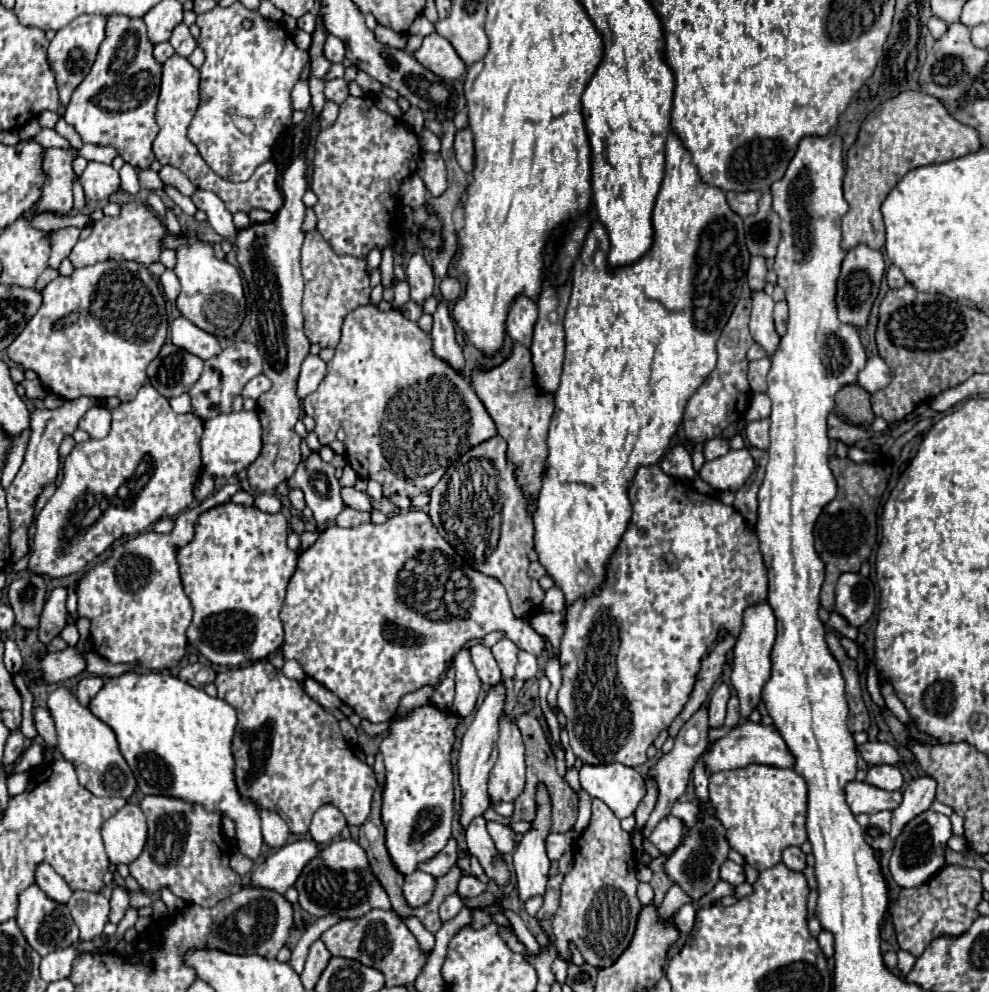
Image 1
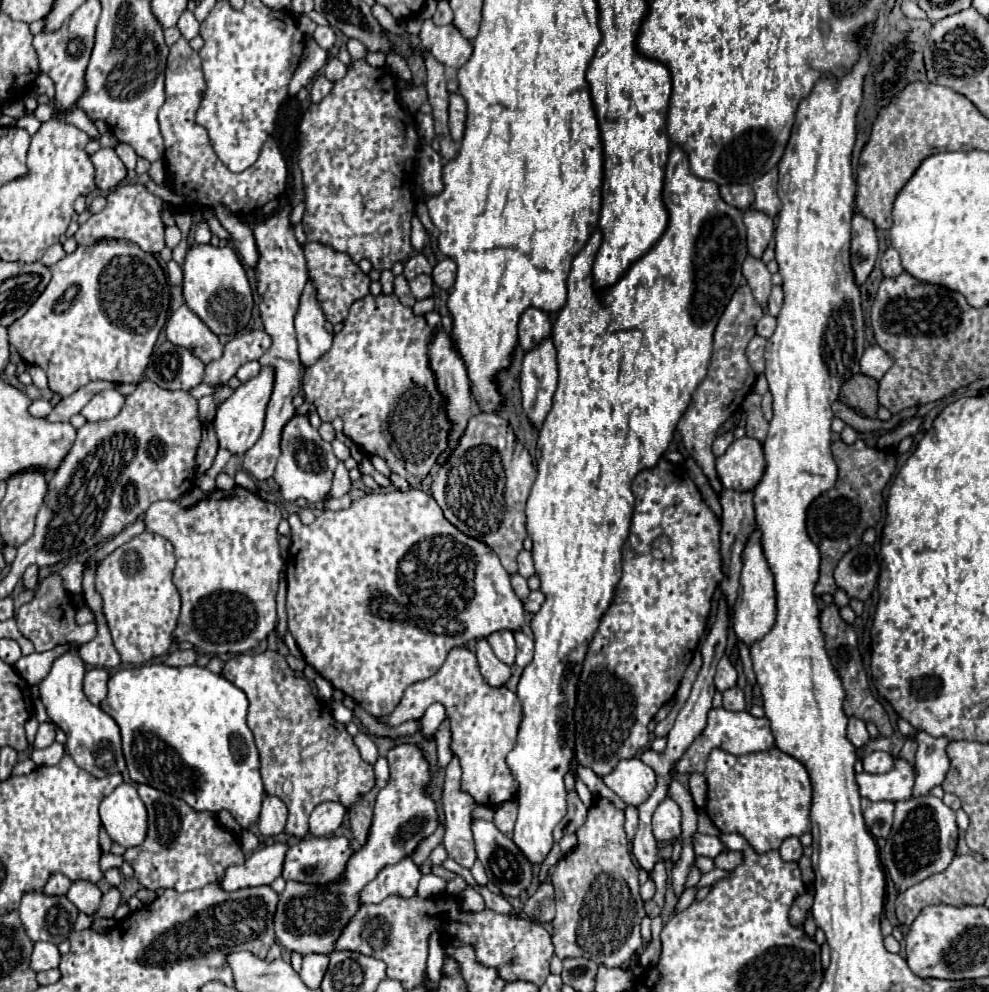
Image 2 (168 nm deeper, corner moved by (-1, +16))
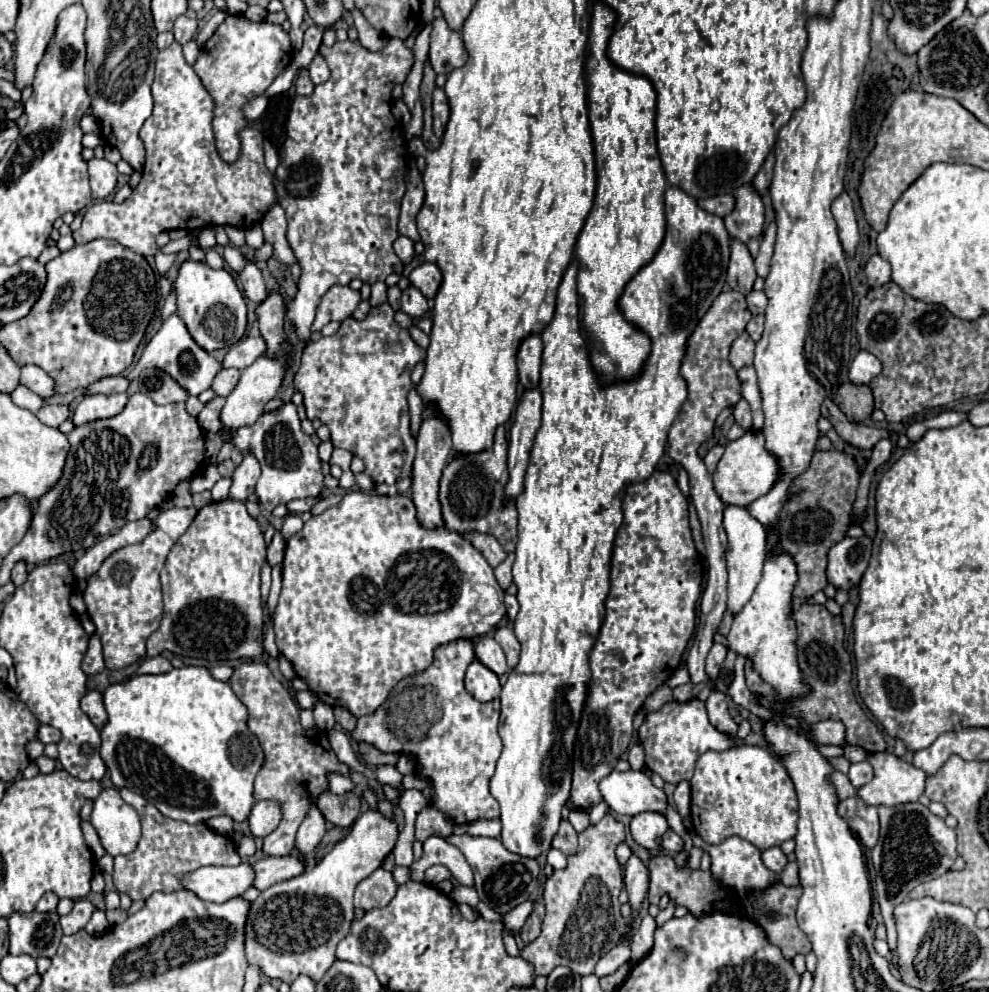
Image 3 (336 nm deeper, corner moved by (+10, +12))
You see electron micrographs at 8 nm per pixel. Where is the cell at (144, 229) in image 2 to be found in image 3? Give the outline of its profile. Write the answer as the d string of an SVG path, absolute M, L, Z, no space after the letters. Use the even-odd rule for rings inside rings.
M178 42L158 52L152 96L152 116L140 130L140 138L146 146L146 164L140 184L132 190L130 198L120 204L100 200L88 206L82 226L72 232L76 244L110 238L140 256L154 256L158 252L156 236L160 232L228 224L250 228L260 222L270 204L276 202L272 176L264 164L264 136L258 128L240 132L242 154L234 164L220 160L210 126L214 102L194 68L184 60Z

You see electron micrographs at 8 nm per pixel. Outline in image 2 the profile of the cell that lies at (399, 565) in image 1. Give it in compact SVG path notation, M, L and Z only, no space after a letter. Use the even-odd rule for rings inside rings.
M417 488L411 490L395 490L395 492L369 492L363 498L355 500L349 508L329 512L325 510L313 524L303 524L297 513L288 517L291 528L290 538L293 540L288 550L287 558L287 616L291 620L291 634L303 654L307 656L307 664L313 666L325 680L333 684L333 688L341 690L345 696L351 696L361 708L365 708L373 716L383 716L387 712L393 712L399 704L403 692L407 686L419 680L431 678L441 664L447 658L447 652L455 646L463 646L469 640L487 638L489 634L497 630L519 630L523 626L523 602L515 596L509 574L501 566L499 556L485 544L479 542L461 530L457 530L445 516L439 504L431 494L425 494Z

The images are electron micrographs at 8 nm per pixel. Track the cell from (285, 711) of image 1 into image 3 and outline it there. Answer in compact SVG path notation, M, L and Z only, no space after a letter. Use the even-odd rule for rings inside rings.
M262 660L238 664L228 680L234 694L248 708L248 730L260 740L264 748L264 764L254 782L256 800L274 800L282 808L282 822L264 838L264 852L270 856L286 856L294 850L294 836L320 792L328 790L328 774L336 772L350 776L350 768L338 760L334 750L326 750L318 740L308 736L300 724L300 706L290 692L272 676Z

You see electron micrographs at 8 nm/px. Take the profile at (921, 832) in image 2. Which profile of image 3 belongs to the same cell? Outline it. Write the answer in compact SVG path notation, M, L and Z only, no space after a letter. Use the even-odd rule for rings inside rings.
M908 802L900 806L880 806L880 840L872 850L872 864L876 870L876 894L882 908L884 926L888 930L888 944L896 960L896 920L892 916L896 904L902 904L912 888L932 878L938 878L950 870L956 860L956 832L934 816L920 802Z

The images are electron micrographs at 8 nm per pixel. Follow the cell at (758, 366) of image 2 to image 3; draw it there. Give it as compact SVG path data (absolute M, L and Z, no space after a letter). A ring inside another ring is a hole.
M744 332L734 340L730 348L730 364L736 370L740 370L744 366L750 366L752 358L754 358L754 340Z

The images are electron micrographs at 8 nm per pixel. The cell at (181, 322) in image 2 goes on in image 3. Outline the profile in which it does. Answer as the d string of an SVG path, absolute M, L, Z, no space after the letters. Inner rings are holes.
M172 314L164 324L162 328L154 334L154 338L146 344L144 352L142 352L142 358L140 362L136 364L136 368L133 368L126 376L131 382L138 377L142 368L160 368L164 372L168 372L182 388L186 388L186 392L190 396L198 396L200 392L204 392L206 388L212 386L212 380L214 376L220 372L222 364L218 360L214 360L204 348L200 348L196 344L196 340L190 336L186 324L182 322L182 318L178 314Z

